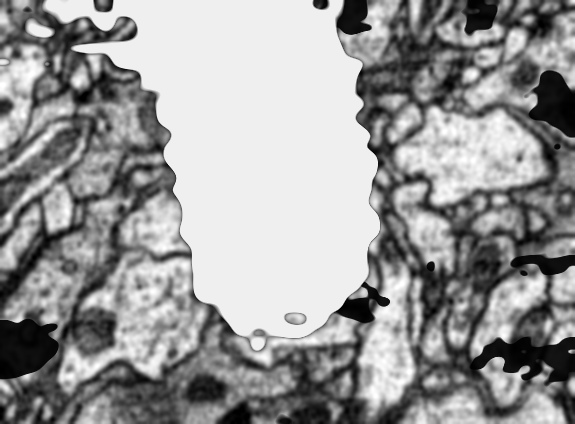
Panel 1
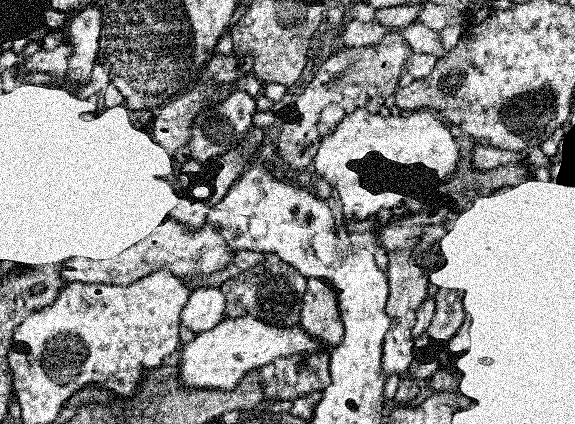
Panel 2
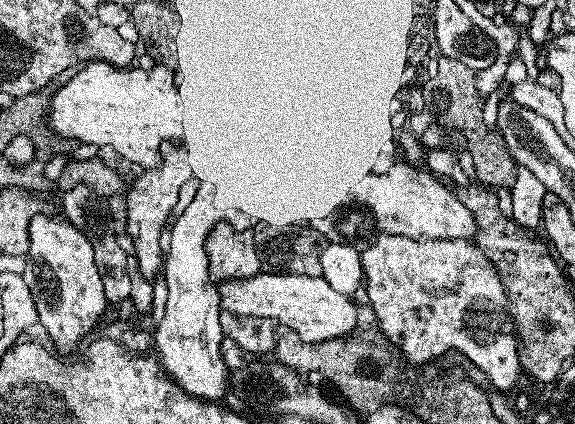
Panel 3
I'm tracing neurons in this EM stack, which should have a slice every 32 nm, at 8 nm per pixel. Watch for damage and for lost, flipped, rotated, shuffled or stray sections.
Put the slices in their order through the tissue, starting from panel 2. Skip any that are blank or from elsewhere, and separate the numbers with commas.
2, 3, 1

